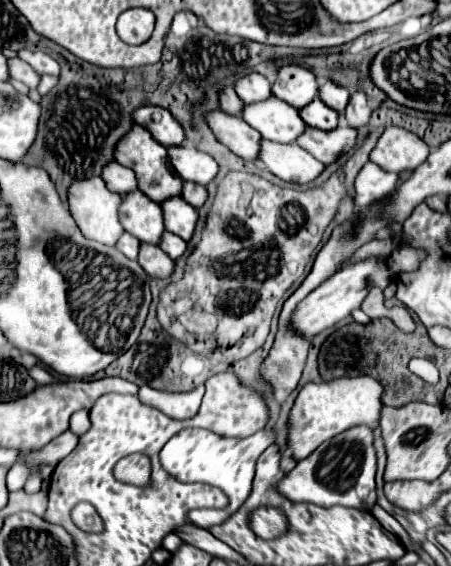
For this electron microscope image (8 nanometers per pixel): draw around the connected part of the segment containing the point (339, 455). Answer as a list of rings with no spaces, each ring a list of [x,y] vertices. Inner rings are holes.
[[[353,426],[351,430],[345,430],[343,434],[337,434],[335,438],[329,438],[319,446],[319,450],[313,450],[307,458],[299,460],[297,466],[287,472],[277,484],[275,490],[279,494],[287,496],[291,502],[307,502],[317,506],[347,506],[347,508],[359,508],[359,510],[371,510],[375,506],[375,450],[373,450],[373,430],[369,426]]]

